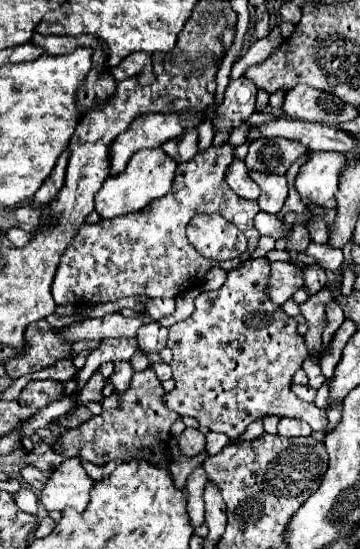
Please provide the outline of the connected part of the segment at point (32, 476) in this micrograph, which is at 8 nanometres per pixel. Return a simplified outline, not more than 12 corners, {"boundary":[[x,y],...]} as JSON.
{"boundary":[[26,466],[20,474],[34,490],[46,486],[50,472]]}

